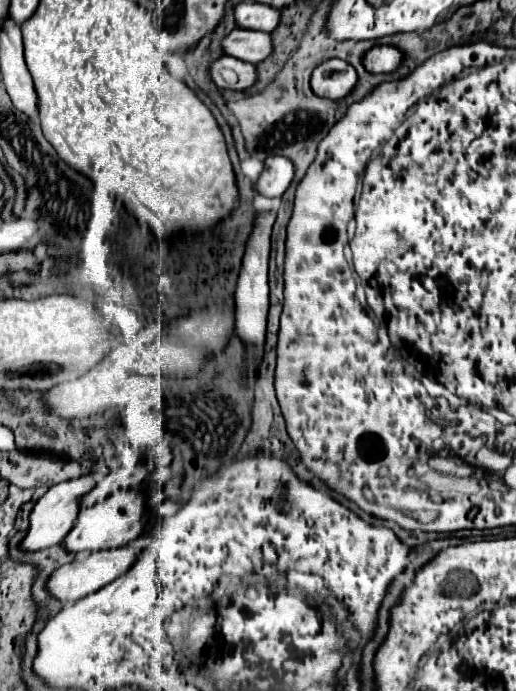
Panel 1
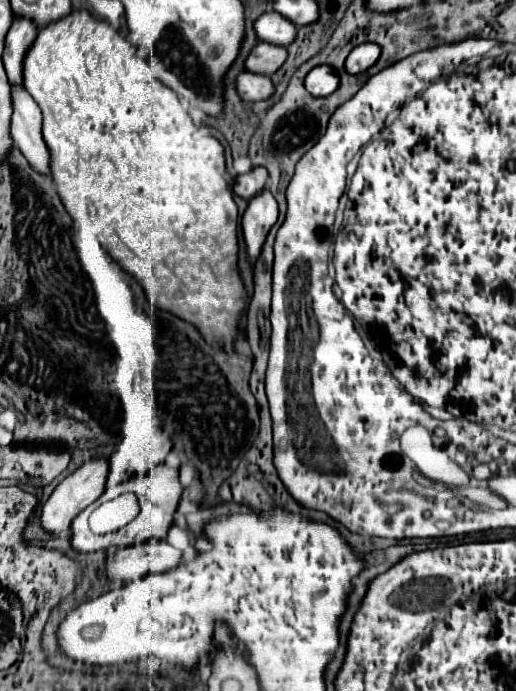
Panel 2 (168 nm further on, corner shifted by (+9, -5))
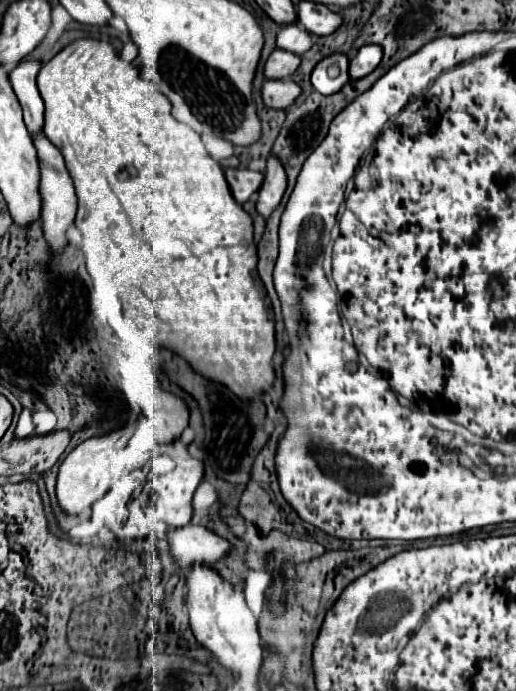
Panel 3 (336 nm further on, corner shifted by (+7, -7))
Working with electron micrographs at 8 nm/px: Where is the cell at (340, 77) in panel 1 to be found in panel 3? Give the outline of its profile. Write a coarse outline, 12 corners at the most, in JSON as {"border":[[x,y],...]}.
{"border":[[324,57],[312,71],[312,87],[338,93],[348,81],[348,57]]}

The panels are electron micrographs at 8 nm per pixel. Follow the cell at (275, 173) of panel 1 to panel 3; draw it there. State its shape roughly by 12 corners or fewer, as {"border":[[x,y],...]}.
{"border":[[226,169],[232,197],[242,205],[260,189],[264,175]]}

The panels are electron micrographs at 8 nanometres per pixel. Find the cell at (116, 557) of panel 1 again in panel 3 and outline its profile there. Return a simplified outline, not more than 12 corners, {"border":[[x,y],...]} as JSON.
{"border":[[190,523],[170,533],[180,567],[212,565],[230,541]]}

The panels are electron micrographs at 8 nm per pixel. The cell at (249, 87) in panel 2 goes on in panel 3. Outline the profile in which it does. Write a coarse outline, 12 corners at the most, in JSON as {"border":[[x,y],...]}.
{"border":[[268,79],[262,99],[272,109],[290,107],[302,93],[292,79]]}

